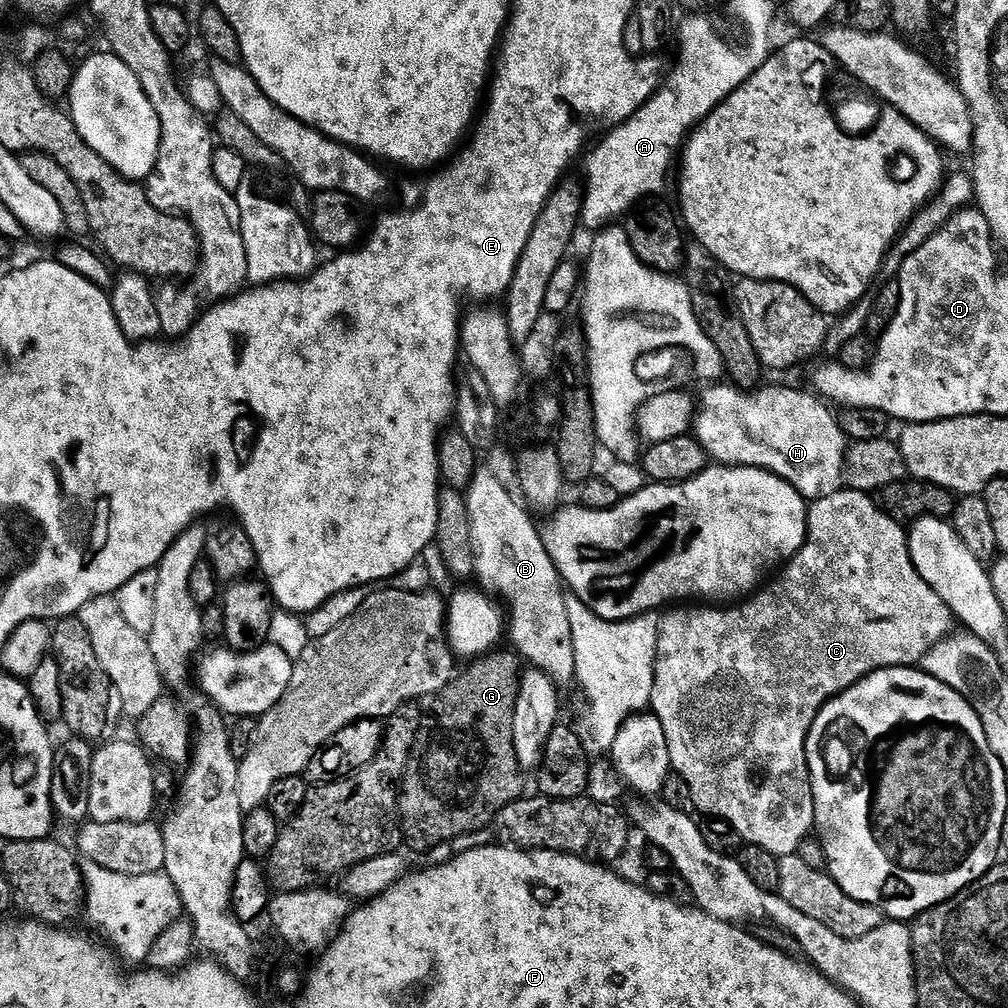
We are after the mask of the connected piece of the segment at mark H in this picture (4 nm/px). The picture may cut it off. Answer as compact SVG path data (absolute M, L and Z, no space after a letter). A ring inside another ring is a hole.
M725 382L717 388L705 390L704 397L699 397L694 421L694 435L704 451L720 466L763 468L766 472L772 472L792 485L808 502L821 500L841 491L845 487L845 457L850 441L840 428L840 421L834 412L832 416L833 409L811 391L808 393L799 392L796 388L763 388L741 390Z

